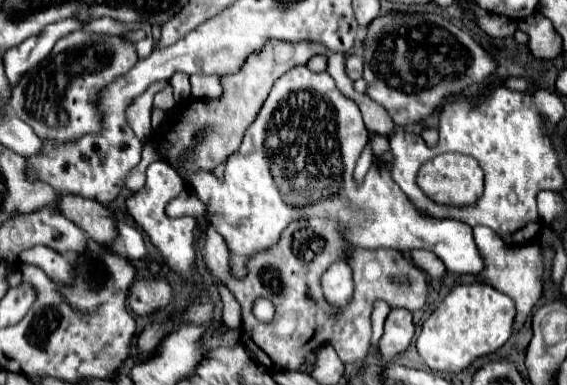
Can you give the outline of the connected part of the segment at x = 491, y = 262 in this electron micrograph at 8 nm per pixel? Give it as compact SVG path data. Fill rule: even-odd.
M475 227L473 233L475 233L475 243L487 261L487 269L481 275L483 275L485 283L493 285L497 291L509 295L515 301L515 305L517 305L515 327L519 329L523 325L525 317L531 313L533 305L541 297L541 289L543 289L543 283L541 283L541 273L543 273L541 251L539 251L539 247L513 247L513 249L507 247L505 249L499 235L487 227Z

